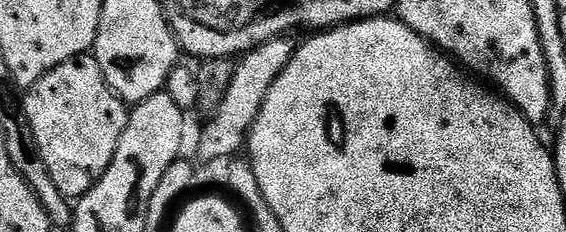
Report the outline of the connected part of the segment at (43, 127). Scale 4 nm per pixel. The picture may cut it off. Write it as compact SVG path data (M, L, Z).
M86 53L74 60L66 60L66 64L58 64L58 68L46 72L42 80L27 87L22 105L34 132L34 140L38 140L38 152L42 152L42 160L46 160L46 168L50 168L54 184L58 184L58 192L62 192L69 200L78 200L86 192L90 192L90 188L106 172L106 168L110 168L110 160L114 160L118 140L122 140L122 132L130 113L124 99L108 85L96 57Z

